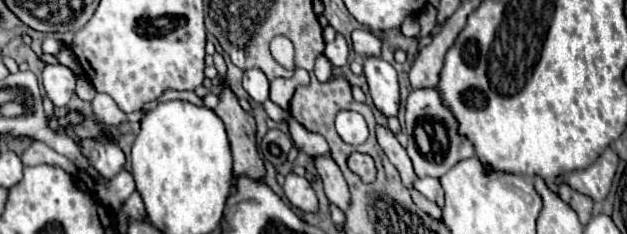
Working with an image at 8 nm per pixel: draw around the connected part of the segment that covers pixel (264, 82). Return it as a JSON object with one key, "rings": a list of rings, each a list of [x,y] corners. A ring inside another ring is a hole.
{"rings":[[[248,69],[244,73],[244,89],[248,91],[248,95],[258,101],[258,103],[264,103],[268,99],[268,77],[260,71],[260,69]]]}

